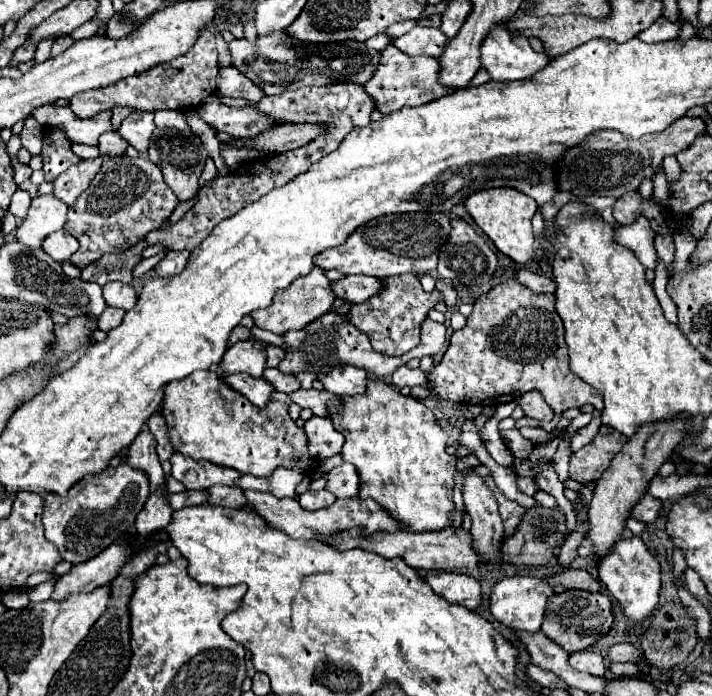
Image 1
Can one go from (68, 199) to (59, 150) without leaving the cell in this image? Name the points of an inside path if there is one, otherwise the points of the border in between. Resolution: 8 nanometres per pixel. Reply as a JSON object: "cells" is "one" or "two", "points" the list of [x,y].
{"cells":"two","points":[[54,183],[54,180],[60,174],[62,174],[62,172],[68,171],[68,168],[71,168],[72,166],[79,164],[81,162],[81,159]]}

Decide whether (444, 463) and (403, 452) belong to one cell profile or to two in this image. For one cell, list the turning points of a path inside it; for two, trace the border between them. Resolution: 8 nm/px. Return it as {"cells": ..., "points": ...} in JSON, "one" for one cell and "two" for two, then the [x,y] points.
{"cells":"one","points":[[424,454]]}

